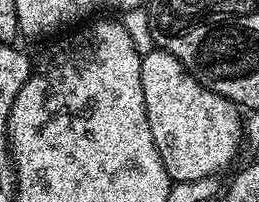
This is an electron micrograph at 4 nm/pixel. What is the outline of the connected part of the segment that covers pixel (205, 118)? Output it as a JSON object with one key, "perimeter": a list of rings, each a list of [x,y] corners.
{"perimeter":[[[162,50],[143,57],[141,90],[145,90],[145,114],[149,114],[149,130],[153,130],[153,142],[157,142],[157,154],[161,154],[172,181],[215,176],[234,162],[243,140],[240,105],[209,90],[176,56]]]}

